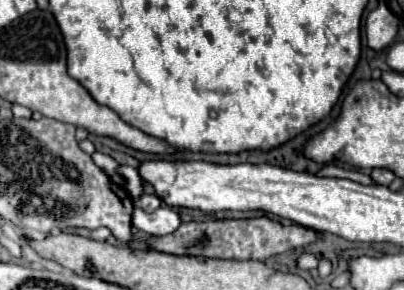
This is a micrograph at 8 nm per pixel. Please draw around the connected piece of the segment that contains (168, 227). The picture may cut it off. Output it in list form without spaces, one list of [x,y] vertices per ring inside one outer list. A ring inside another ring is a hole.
[[[137,206],[133,210],[133,226],[141,232],[151,234],[151,236],[171,234],[179,228],[179,224],[181,224],[179,216],[167,206],[159,206],[153,212],[143,212]]]

